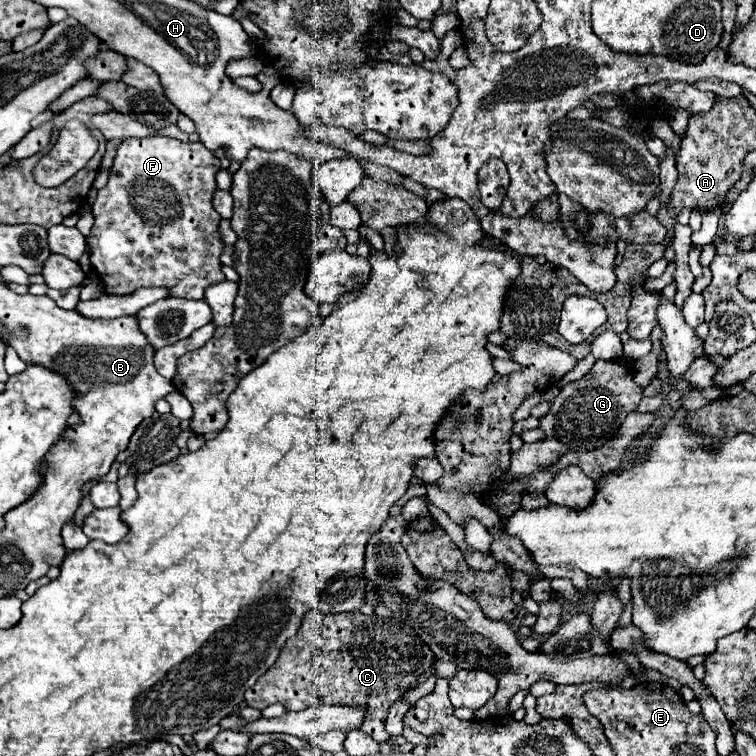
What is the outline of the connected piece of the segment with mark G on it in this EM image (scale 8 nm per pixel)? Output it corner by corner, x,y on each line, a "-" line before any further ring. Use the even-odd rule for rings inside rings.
597,360
587,376
569,382
551,402
551,412
541,418
541,430
547,434
545,440
535,444
523,444
511,456
511,476
529,476
537,470
553,466
567,452
593,450
611,440
627,418
641,402
641,388
633,382
633,366
621,360

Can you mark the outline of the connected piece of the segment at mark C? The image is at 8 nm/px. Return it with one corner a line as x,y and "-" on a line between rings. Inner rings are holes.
313,610
303,618
297,636
293,636
293,640
287,640
285,648
281,648
281,656
277,658
273,668
269,668
255,682
255,686
245,692
245,702
247,706
257,710
267,708
269,704
283,704
285,710
305,710
317,704
365,704
367,716
363,722
363,730
369,736
373,736
373,740
377,740
379,744
387,742
391,746
397,746
383,726
389,706
395,700
399,700
415,680
429,672
433,662
435,656
429,650
429,646
409,626
395,622
395,618
383,618
377,614
365,616
361,612
321,614

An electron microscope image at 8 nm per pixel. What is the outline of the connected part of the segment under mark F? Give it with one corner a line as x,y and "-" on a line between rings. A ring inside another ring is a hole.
167,136
127,138
121,142
109,182
91,204
95,224
87,240
91,246
91,264
103,280
105,294
125,296
133,294
137,288
163,286
169,288
169,298
201,300
209,284
225,280
219,262
223,250
219,236
221,216
211,204
213,192
217,190
215,174
219,168
221,164
213,152
199,142
185,144

